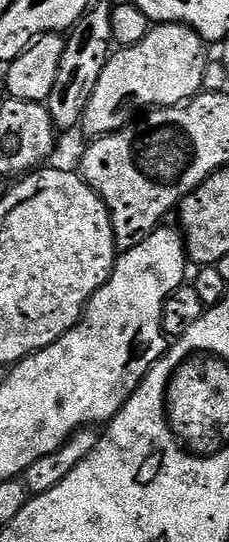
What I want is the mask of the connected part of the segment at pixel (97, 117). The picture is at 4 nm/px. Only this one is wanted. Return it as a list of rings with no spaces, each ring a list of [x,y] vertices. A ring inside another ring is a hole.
[[[154,25],[139,44],[118,49],[110,57],[85,109],[83,130],[89,136],[114,134],[130,125],[136,110],[180,106],[197,97],[205,82],[205,50],[207,44],[189,26]]]

